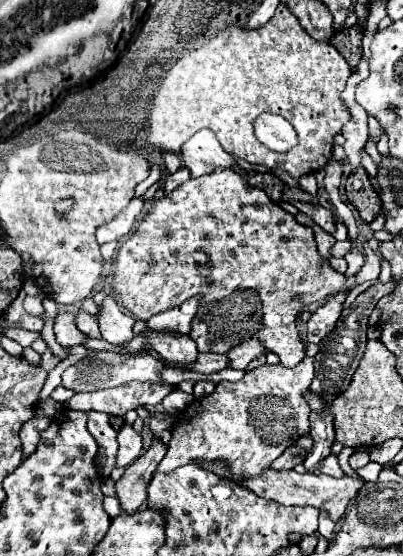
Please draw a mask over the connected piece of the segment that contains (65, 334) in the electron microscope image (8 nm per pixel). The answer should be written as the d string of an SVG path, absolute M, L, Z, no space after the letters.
M59 313L57 319L55 319L55 325L53 325L53 331L55 331L57 343L63 345L63 347L79 345L81 339L85 339L85 335L79 335L73 313Z

